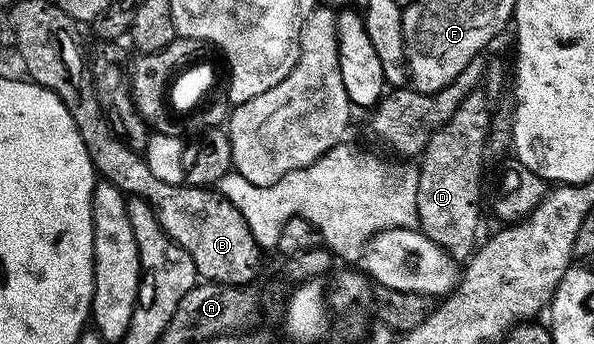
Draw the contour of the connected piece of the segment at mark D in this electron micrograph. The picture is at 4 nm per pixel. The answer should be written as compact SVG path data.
M485 91L468 94L455 113L428 138L416 164L419 170L417 227L455 262L465 261L475 251L479 239L478 215L482 208L478 203L484 200L484 190L479 185L491 115L492 104L486 99Z

